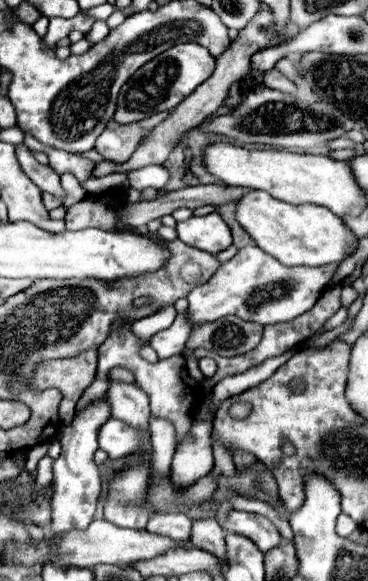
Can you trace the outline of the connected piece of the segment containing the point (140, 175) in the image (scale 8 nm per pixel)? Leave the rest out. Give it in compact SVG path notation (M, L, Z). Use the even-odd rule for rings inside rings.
M152 164L152 166L138 168L136 172L128 172L128 180L130 180L132 188L144 190L146 186L164 188L164 184L170 180L170 176L162 164Z

